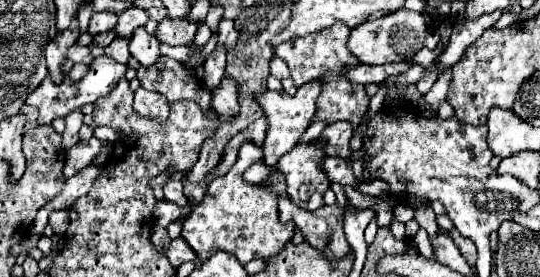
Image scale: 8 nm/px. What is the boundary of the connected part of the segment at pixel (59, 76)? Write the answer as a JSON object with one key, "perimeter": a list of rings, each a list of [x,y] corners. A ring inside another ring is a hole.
{"perimeter":[[[77,16],[71,20],[71,26],[63,32],[57,32],[57,36],[47,44],[45,48],[45,56],[47,56],[47,66],[49,66],[49,76],[55,76],[55,80],[63,80],[63,72],[59,70],[59,66],[63,64],[65,56],[67,56],[67,48],[75,44],[79,36],[79,22]]]}

